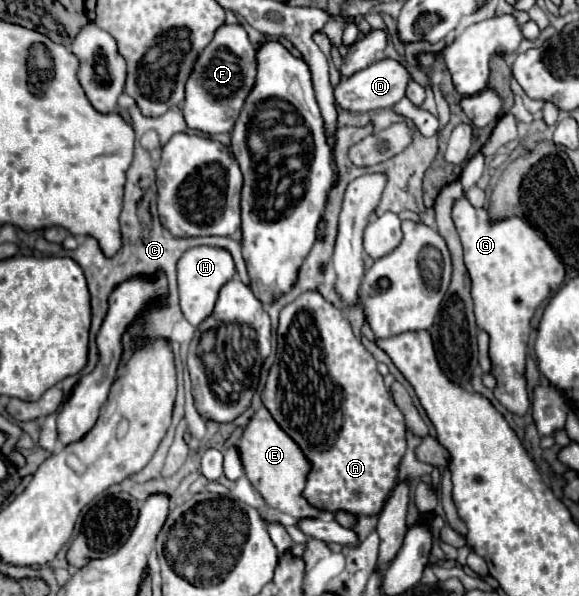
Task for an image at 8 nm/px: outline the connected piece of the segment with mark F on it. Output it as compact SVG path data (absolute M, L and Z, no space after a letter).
M222 25L208 47L200 53L194 71L186 83L184 119L190 129L204 133L230 133L246 95L256 79L256 49L242 25Z

